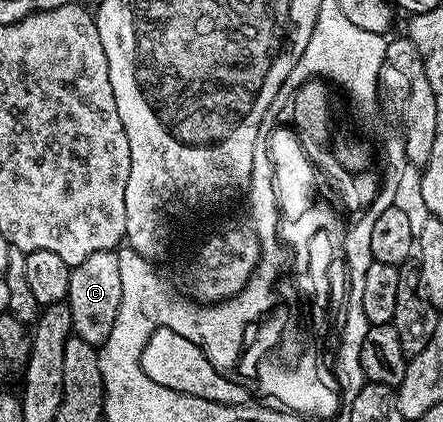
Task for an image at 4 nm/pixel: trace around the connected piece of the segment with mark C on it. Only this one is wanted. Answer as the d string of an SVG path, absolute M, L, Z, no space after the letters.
M116 252L92 253L90 257L83 257L81 265L71 268L69 293L65 302L71 314L74 338L89 341L89 345L96 349L102 347L113 330L121 304L120 266Z

